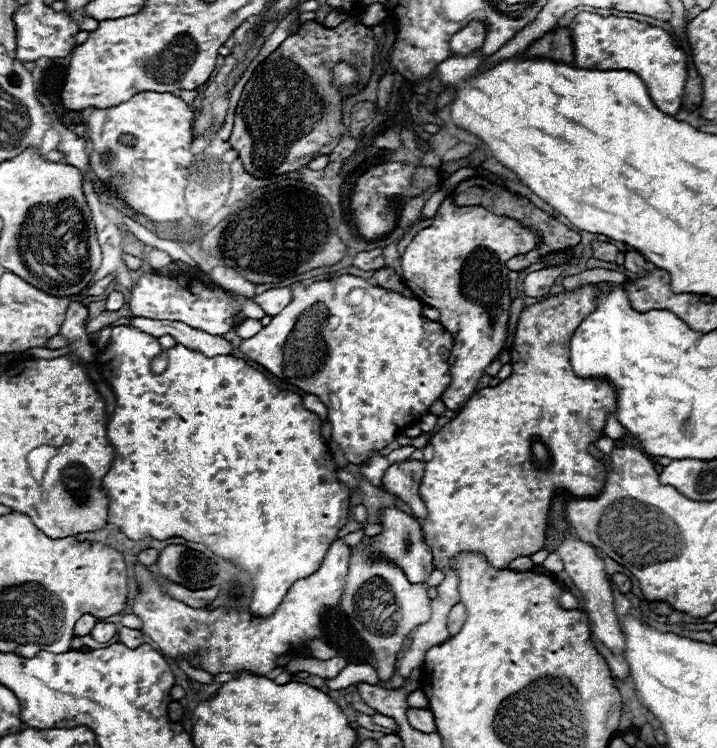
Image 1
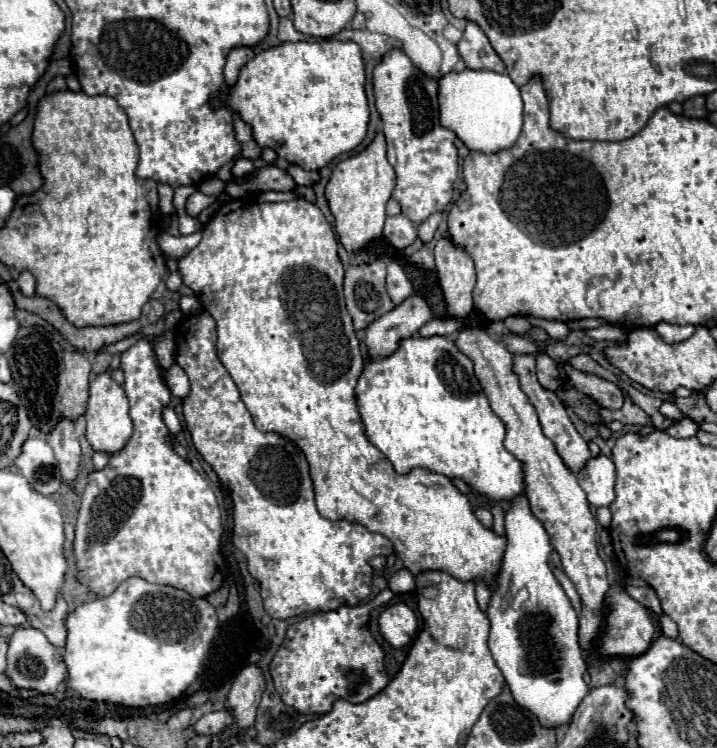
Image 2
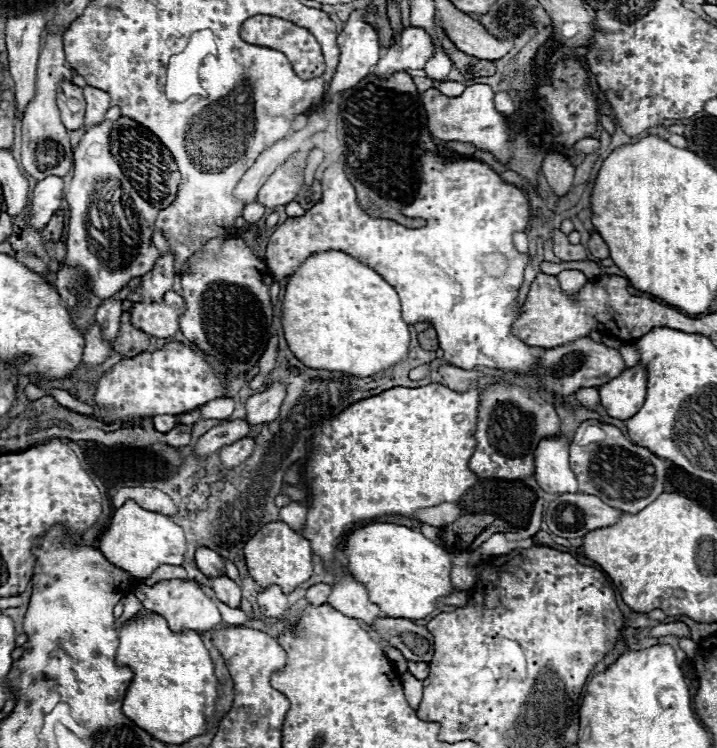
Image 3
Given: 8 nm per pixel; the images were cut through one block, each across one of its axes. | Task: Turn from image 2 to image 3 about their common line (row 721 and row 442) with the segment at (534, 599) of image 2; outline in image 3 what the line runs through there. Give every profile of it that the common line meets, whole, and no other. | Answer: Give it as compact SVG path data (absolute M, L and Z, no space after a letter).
M560 434L552 436L552 440L540 440L536 448L534 478L550 494L578 492L578 482L568 462L568 444L570 440Z

